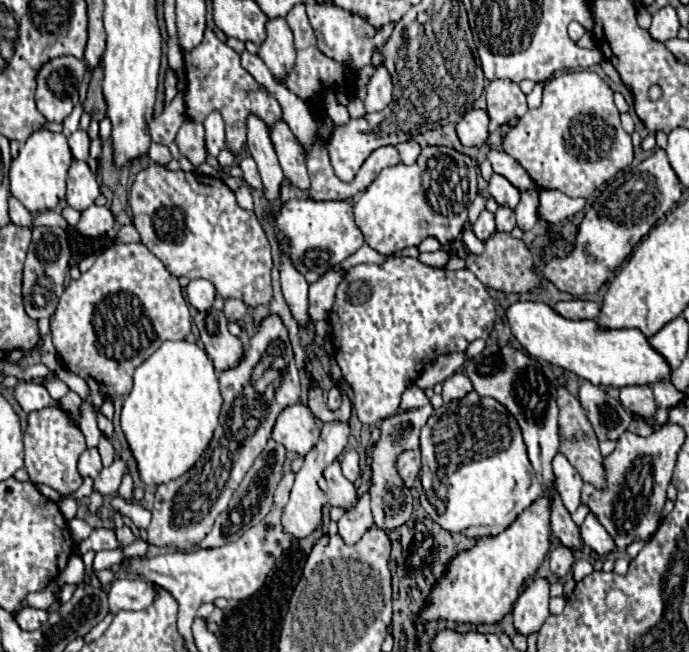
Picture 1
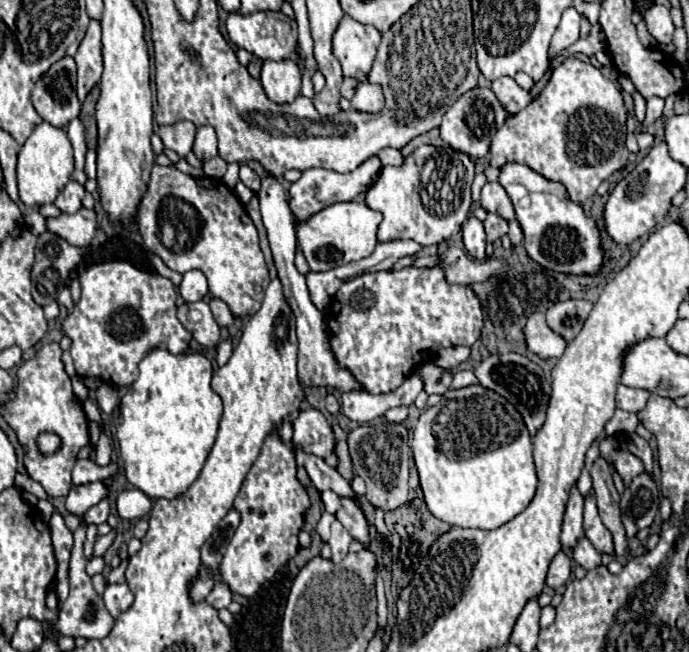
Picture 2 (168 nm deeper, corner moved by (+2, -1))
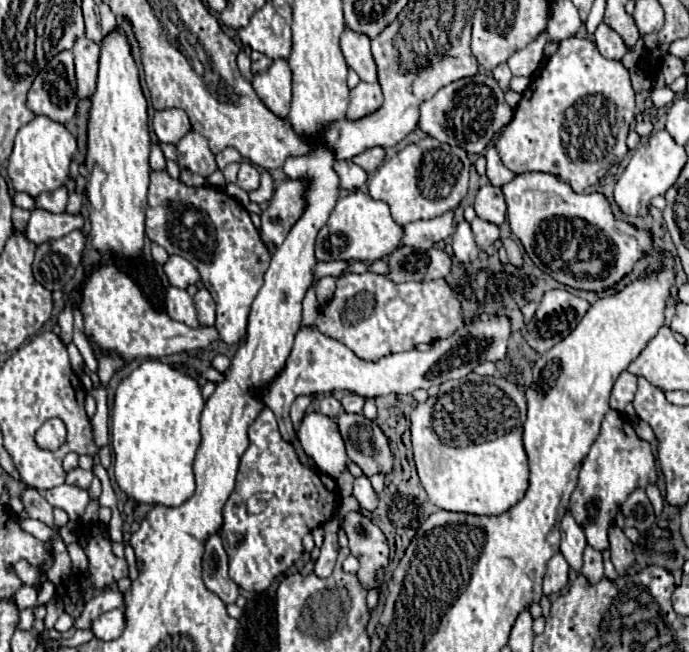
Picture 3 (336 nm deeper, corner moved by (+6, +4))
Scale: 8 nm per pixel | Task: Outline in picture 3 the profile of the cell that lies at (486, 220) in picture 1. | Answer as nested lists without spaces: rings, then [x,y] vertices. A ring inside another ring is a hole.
[[[459,222],[457,224],[457,230],[453,234],[453,254],[459,262],[473,262],[477,260],[479,256],[479,248],[475,244],[475,238],[473,238],[473,232],[471,232],[471,226],[469,222]]]

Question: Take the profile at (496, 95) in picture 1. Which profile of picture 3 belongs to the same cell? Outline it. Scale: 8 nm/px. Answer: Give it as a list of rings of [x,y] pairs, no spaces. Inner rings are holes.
[[[499,64],[495,70],[493,70],[493,76],[495,76],[495,80],[499,82],[499,86],[503,88],[503,90],[509,90],[509,80],[511,80],[511,70],[509,70],[509,66],[507,64]]]

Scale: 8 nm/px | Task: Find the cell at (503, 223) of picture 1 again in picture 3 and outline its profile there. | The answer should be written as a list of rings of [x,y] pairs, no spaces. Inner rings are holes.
[[[475,218],[471,222],[471,230],[475,234],[475,242],[477,242],[479,250],[487,250],[491,244],[495,244],[499,240],[499,228],[487,220]]]

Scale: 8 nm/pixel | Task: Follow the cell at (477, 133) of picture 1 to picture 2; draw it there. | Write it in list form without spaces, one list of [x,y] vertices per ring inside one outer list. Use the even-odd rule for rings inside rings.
[[[475,87],[471,91],[467,91],[445,115],[443,115],[443,123],[439,127],[441,131],[441,139],[445,143],[449,143],[453,149],[463,151],[471,157],[485,157],[489,153],[489,145],[491,145],[491,135],[505,123],[507,113],[501,107],[501,103],[497,101],[497,97],[493,95],[491,89],[481,89]]]

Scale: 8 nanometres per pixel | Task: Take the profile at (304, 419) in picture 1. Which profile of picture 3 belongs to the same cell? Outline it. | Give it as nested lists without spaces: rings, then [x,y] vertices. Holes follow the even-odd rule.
[[[311,412],[299,426],[299,442],[303,450],[315,460],[317,468],[331,478],[339,478],[347,470],[345,442],[337,424],[319,412]]]

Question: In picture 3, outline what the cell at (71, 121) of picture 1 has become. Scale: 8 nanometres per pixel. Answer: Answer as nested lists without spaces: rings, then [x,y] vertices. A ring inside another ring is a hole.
[[[79,38],[73,46],[75,70],[77,70],[77,96],[91,98],[97,82],[97,62],[99,62],[99,44],[89,38]]]

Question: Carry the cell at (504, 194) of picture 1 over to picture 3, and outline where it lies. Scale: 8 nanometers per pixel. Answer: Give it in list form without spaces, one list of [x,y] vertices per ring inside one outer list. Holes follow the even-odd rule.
[[[491,184],[481,186],[479,192],[477,192],[477,198],[475,198],[473,206],[475,206],[477,216],[483,218],[483,220],[493,222],[497,226],[501,226],[505,222],[507,206],[505,206],[505,198],[503,198],[501,188],[495,188]]]

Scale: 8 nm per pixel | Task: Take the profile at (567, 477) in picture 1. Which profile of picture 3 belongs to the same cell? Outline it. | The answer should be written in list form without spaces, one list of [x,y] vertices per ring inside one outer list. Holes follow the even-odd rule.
[[[567,512],[567,516],[561,520],[561,554],[569,562],[569,566],[579,572],[581,570],[581,556],[587,548],[587,538],[581,530],[581,526],[575,522],[575,518]]]

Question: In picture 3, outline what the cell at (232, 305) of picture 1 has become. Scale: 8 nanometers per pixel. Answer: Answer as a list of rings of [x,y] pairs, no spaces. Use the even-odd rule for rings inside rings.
[[[199,288],[197,294],[193,296],[195,308],[197,308],[197,318],[201,324],[213,326],[215,324],[215,302],[211,298],[211,294],[205,288]]]

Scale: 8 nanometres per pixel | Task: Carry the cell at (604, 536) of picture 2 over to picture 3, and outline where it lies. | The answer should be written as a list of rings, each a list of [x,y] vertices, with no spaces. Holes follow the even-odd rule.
[[[609,410],[605,414],[605,420],[601,424],[601,434],[595,440],[595,444],[589,450],[587,460],[583,462],[579,484],[571,496],[569,512],[577,520],[577,524],[583,528],[589,546],[597,548],[599,552],[609,548],[607,534],[609,528],[615,524],[615,516],[619,512],[619,506],[627,500],[627,496],[637,488],[647,488],[647,484],[655,484],[659,478],[655,468],[655,456],[651,450],[651,444],[641,440],[631,422],[623,418],[617,410]]]

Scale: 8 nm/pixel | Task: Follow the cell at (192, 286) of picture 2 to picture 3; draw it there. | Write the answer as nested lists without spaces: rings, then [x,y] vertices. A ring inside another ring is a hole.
[[[169,256],[169,260],[163,264],[163,272],[167,274],[169,284],[177,288],[187,288],[189,284],[195,284],[199,280],[195,266],[181,256]]]

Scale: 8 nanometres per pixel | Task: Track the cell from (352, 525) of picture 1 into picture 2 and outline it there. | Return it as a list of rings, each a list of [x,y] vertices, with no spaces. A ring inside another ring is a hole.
[[[333,521],[329,545],[331,545],[331,555],[333,555],[335,563],[339,563],[347,555],[351,541],[353,541],[353,537],[349,537],[349,531],[339,521]]]

